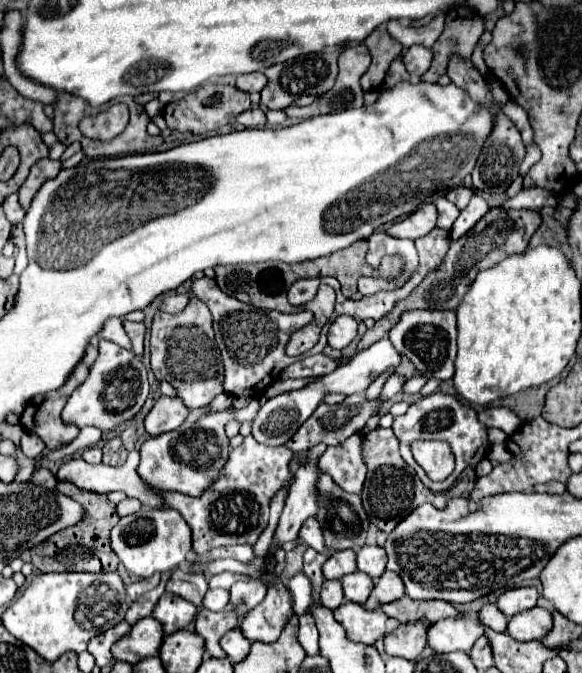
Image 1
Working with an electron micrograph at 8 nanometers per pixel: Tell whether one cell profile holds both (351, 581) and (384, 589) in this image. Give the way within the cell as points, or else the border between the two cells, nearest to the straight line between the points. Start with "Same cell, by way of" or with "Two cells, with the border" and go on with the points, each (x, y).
Two cells, with the border (363, 605), (369, 599), (369, 596), (373, 591), (375, 582)

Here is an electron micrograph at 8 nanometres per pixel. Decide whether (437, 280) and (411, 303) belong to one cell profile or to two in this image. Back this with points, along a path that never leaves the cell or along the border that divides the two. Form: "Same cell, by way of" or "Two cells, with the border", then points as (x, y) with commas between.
Same cell, by way of (421, 288)

